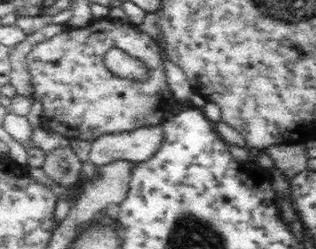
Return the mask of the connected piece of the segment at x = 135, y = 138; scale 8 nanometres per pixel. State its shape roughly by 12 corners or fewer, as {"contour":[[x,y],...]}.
{"contour":[[162,126],[99,136],[89,162],[146,161],[159,151]]}

